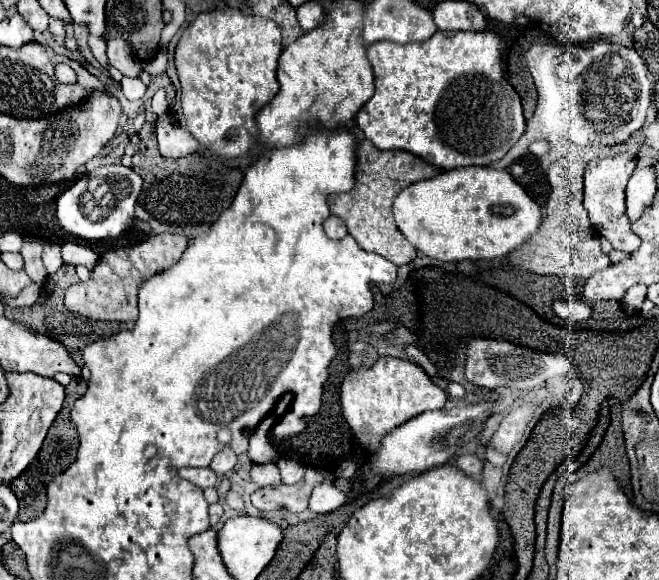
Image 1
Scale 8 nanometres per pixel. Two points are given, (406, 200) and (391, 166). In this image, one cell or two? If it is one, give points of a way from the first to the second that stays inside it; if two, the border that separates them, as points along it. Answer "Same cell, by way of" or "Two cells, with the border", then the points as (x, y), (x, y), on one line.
Two cells, with the border (397, 226), (392, 216), (392, 206), (396, 196), (404, 188), (410, 186), (410, 184), (427, 179)

